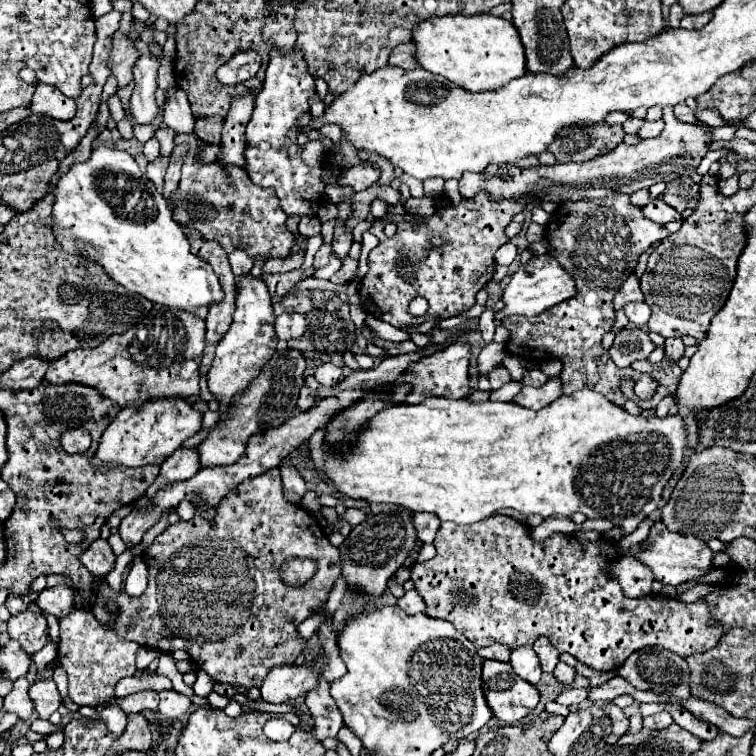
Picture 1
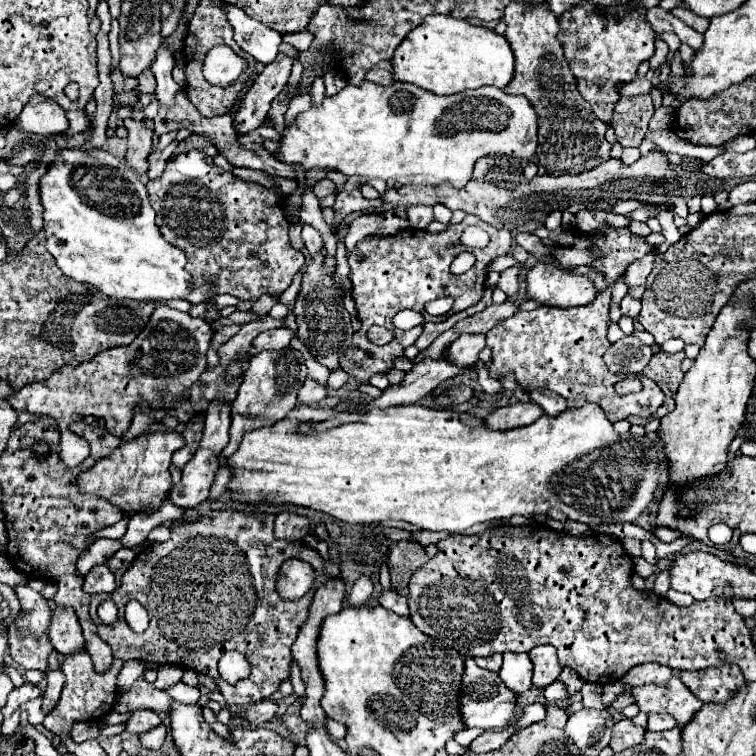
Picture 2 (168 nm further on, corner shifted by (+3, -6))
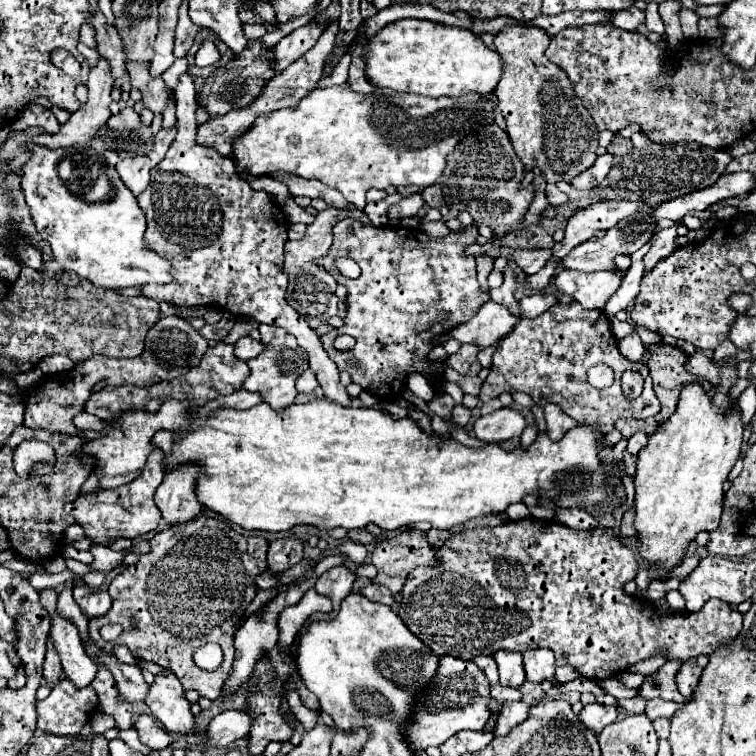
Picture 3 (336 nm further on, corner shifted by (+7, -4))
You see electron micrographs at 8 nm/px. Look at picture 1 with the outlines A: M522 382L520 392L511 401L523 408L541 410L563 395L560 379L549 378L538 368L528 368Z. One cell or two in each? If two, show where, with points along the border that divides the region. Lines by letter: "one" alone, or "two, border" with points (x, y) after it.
A: two, border (549, 380), (538, 386), (523, 385)

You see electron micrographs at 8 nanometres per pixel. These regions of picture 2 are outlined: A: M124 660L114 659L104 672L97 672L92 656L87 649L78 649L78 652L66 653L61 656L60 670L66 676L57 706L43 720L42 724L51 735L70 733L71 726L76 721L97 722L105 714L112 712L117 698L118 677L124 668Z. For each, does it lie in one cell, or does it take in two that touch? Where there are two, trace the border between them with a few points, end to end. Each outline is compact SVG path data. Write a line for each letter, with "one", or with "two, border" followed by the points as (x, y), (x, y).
A: one

